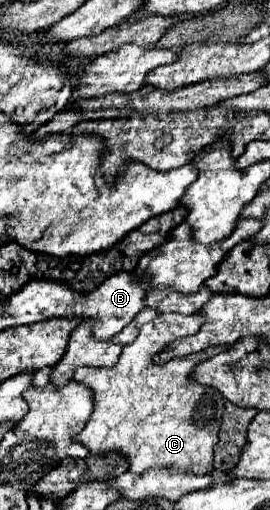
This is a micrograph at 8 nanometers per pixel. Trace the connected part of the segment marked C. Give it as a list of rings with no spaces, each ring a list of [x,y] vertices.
[[[160,313],[140,329],[140,335],[130,345],[122,349],[116,365],[76,369],[72,379],[84,383],[94,393],[92,417],[82,433],[76,435],[76,441],[86,445],[92,453],[122,453],[130,463],[130,471],[136,475],[148,467],[192,469],[194,473],[212,471],[212,453],[218,441],[226,399],[218,389],[198,383],[192,373],[196,365],[230,349],[230,345],[208,347],[168,363],[154,361],[154,355],[174,339],[198,333],[202,323],[202,313]]]

